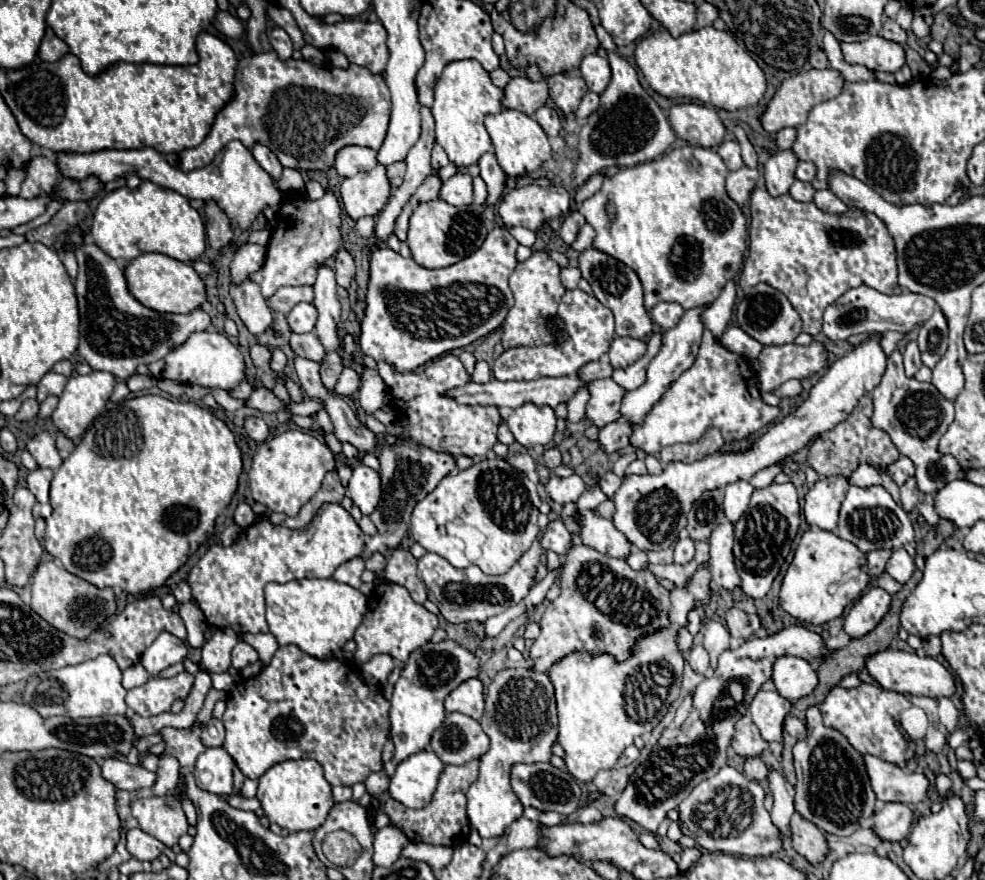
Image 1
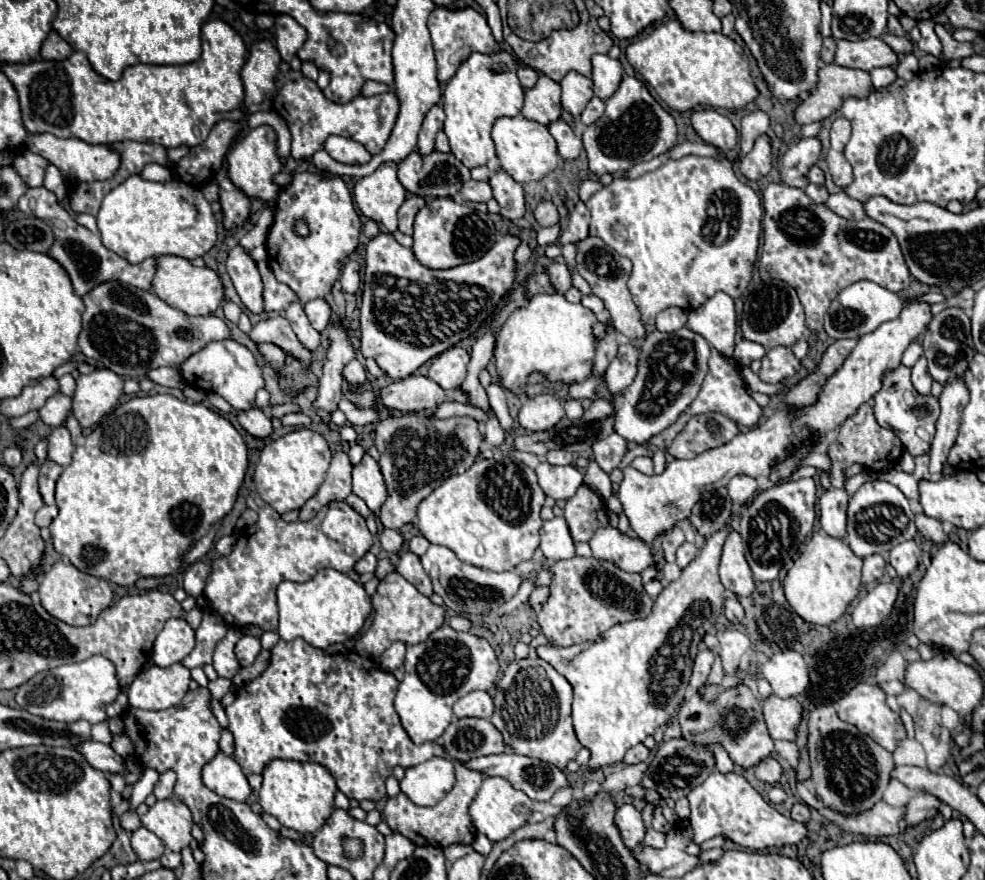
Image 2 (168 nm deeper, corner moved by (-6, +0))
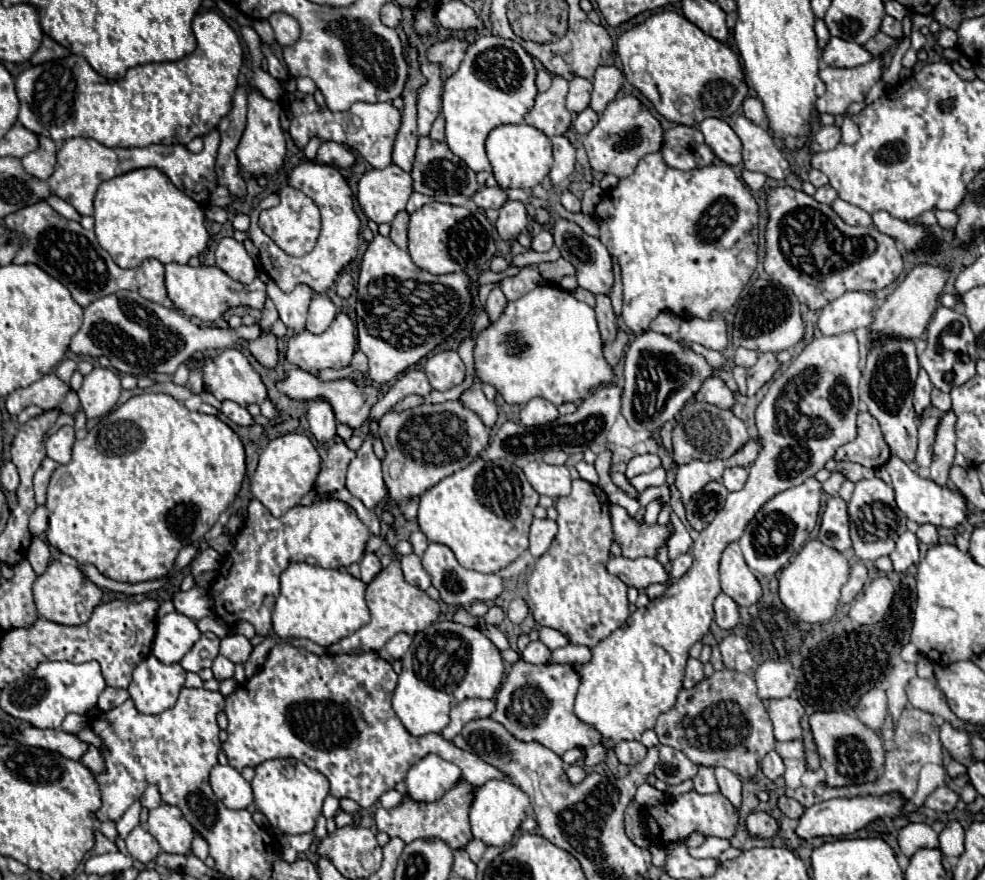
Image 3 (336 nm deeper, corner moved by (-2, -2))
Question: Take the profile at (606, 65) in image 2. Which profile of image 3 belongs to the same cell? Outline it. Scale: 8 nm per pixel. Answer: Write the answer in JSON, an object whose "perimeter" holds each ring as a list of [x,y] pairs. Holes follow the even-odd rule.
{"perimeter":[[[603,65],[595,71],[593,77],[593,93],[591,93],[591,109],[601,115],[603,109],[617,97],[623,85],[623,73],[615,65]]]}

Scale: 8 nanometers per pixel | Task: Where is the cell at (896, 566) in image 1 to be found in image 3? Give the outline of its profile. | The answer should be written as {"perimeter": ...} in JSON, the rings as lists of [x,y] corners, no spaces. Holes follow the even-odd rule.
{"perimeter":[[[905,531],[903,535],[899,535],[897,547],[889,555],[897,573],[905,573],[911,565],[915,565],[919,561],[919,549],[917,549],[917,545],[919,545],[919,541],[917,541],[915,533]]]}

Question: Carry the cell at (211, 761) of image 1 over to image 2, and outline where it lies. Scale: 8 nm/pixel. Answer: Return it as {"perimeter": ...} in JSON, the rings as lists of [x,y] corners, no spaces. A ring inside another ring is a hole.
{"perimeter":[[[217,753],[203,767],[203,783],[213,793],[233,801],[245,801],[251,795],[251,787],[239,763],[225,753]]]}

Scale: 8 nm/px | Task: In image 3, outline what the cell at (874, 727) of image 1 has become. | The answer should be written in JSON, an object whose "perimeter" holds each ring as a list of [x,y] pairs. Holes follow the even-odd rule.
{"perimeter":[[[871,689],[861,697],[861,701],[855,707],[855,715],[873,731],[877,731],[887,715],[887,695],[883,689]]]}

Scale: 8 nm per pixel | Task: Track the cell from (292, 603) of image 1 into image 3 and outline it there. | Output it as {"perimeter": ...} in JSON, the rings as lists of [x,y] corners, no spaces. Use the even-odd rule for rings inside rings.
{"perimeter":[[[291,563],[281,573],[281,595],[273,611],[273,629],[279,637],[305,637],[317,645],[331,645],[355,633],[369,621],[365,583],[337,569]]]}

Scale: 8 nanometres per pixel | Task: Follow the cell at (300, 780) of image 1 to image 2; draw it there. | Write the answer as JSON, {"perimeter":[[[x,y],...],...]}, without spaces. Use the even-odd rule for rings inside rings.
{"perimeter":[[[275,759],[263,771],[263,785],[259,791],[259,803],[265,813],[273,815],[283,827],[295,829],[297,833],[313,833],[323,827],[323,823],[333,813],[337,785],[331,773],[319,763],[299,763]]]}

